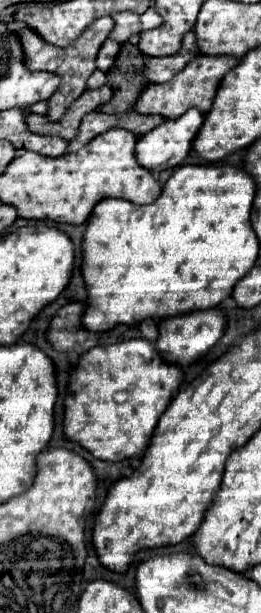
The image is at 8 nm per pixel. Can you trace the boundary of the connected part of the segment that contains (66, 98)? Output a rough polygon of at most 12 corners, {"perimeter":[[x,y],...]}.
{"perimeter":[[95,20],[65,48],[21,26],[17,38],[31,72],[61,76],[47,100],[57,122],[87,88],[95,56],[113,28]]}

